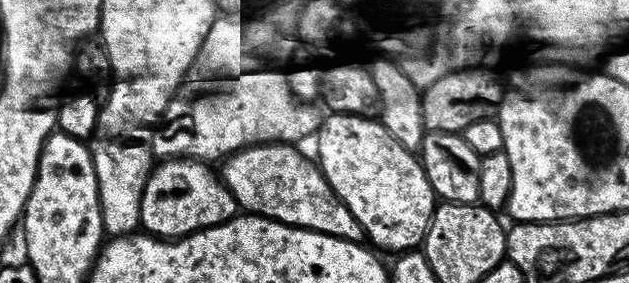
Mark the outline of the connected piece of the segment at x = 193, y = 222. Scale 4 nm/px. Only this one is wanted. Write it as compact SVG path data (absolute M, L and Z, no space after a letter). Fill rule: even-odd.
M188 157L169 158L151 168L140 202L140 227L153 237L171 241L226 223L237 214L237 196L216 180L211 166Z

